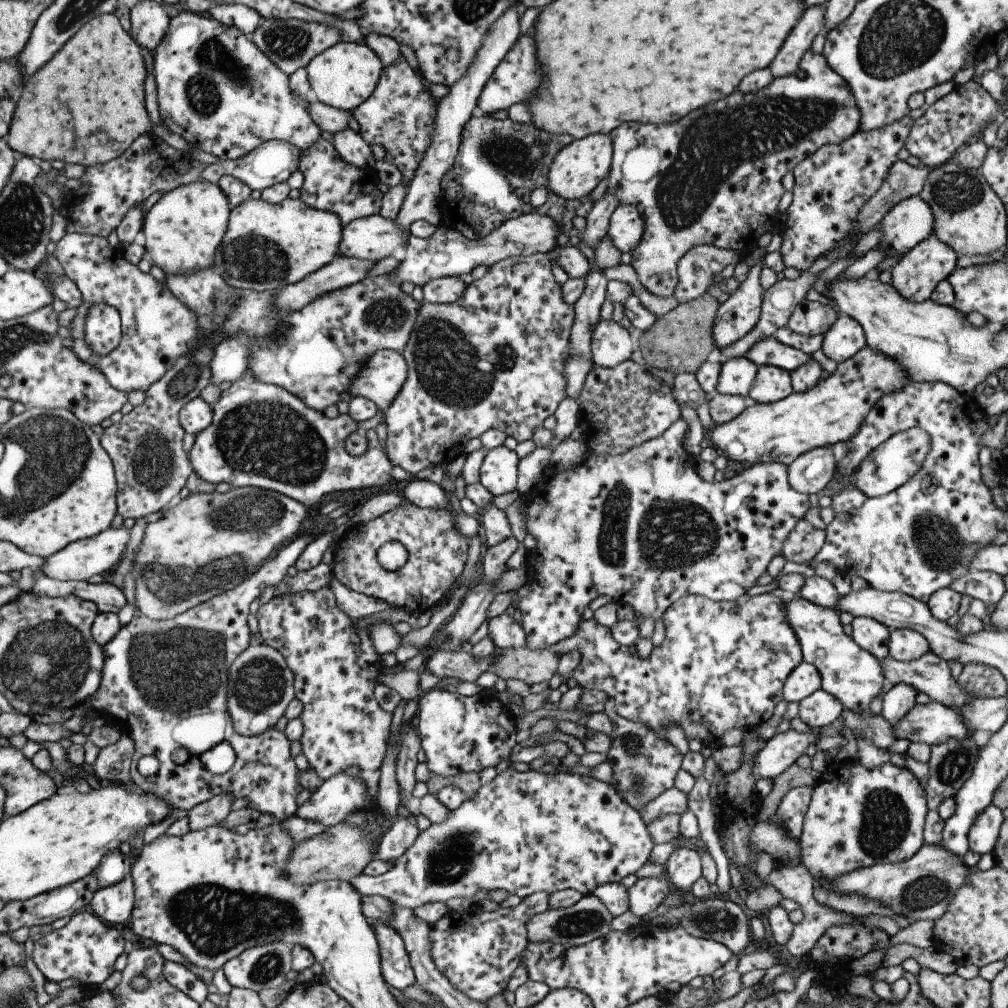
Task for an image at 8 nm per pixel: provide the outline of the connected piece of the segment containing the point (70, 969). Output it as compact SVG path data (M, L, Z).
M83 909L73 913L62 928L53 929L33 943L32 961L47 981L75 978L82 998L89 998L86 990L99 986L114 971L113 962L123 952L123 942L118 927L113 928L91 910Z

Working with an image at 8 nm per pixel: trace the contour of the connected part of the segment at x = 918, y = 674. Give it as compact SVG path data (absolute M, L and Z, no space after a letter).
M925 651L925 654L919 655L907 662L895 660L887 655L885 658L878 660L878 663L882 666L882 675L885 681L891 682L891 684L908 684L917 692L927 694L931 701L941 703L946 707L951 707L953 710L973 698L972 695L968 695L960 689L955 679L951 678L949 667L947 667L947 661L939 658L931 651Z

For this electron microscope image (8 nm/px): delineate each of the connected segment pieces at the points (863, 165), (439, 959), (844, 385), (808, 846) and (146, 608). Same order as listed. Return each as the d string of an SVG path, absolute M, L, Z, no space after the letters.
M905 115L879 128L857 131L841 144L823 145L792 170L794 186L791 203L786 209L783 229L778 233L781 237L778 252L785 269L795 269L801 273L806 271L820 256L831 252L848 236L852 221L873 193L877 192L887 176L888 168L897 160L895 156L904 147L913 121L909 115Z
M536 892L526 897L511 908L498 907L496 910L487 912L478 907L471 907L466 910L447 911L435 922L429 924L428 932L428 954L435 965L435 968L446 978L446 981L455 991L461 992L469 1000L486 1004L492 996L501 993L505 989L507 980L511 978L511 972L517 968L520 956L528 943L526 939L526 924L530 918L548 908L548 894Z
M865 346L847 360L837 363L833 372L825 378L819 378L809 390L805 392L792 391L790 395L772 403L749 402L747 407L733 420L713 425L707 437L710 445L727 459L749 462L753 465L773 461L787 466L800 454L811 449L831 447L835 442L847 443L848 439L858 432L859 426L876 401L883 395L900 391L908 382L906 372L899 363L896 363L895 359L890 359L882 352L871 350Z
M858 762L831 763L810 794L802 831L798 836L800 863L814 879L822 877L823 881L835 881L855 869L907 860L923 845L922 830L928 809L924 789L905 767L889 762L872 769L866 769Z
M233 487L225 493L190 492L175 506L165 508L162 517L148 523L130 567L137 613L153 620L170 619L212 596L237 586L283 543L299 533L306 507L284 494L257 487Z

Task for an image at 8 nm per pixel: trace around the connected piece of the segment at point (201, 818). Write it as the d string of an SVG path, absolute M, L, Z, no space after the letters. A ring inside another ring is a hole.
M219 793L201 804L188 810L186 821L189 831L203 830L211 825L218 825L224 816L231 811L232 796L227 793Z

